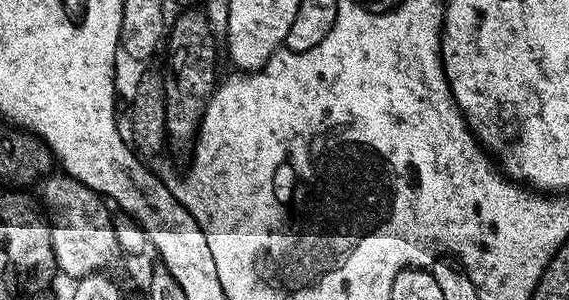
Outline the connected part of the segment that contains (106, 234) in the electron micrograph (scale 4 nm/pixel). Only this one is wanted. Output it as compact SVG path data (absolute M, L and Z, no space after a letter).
M49 175L39 185L40 200L48 207L47 215L56 216L56 221L53 219L50 224L56 267L69 276L69 281L75 282L91 272L107 269L107 264L118 256L114 216L108 213L109 205L100 193L90 190L73 176L56 175Z

